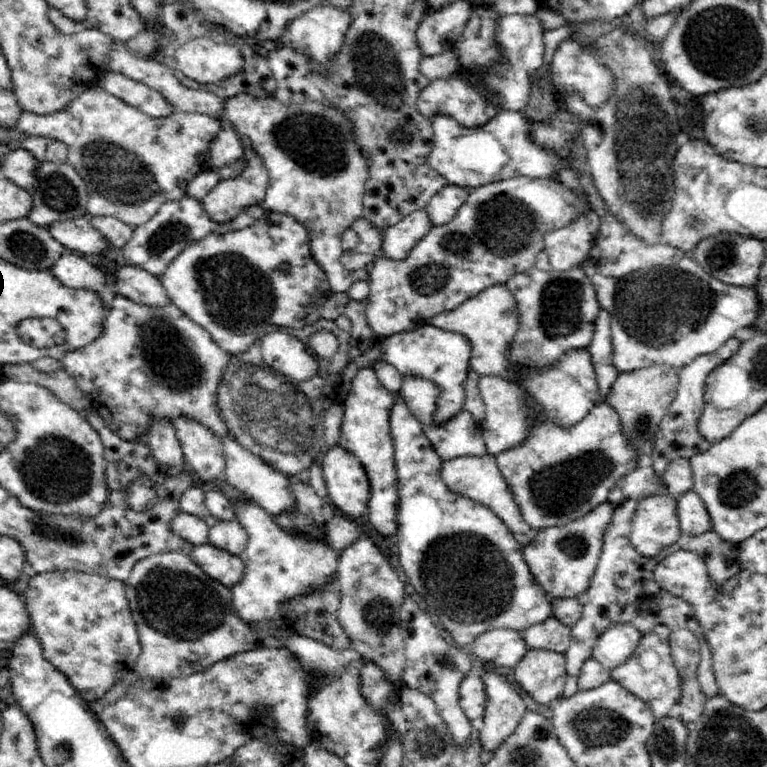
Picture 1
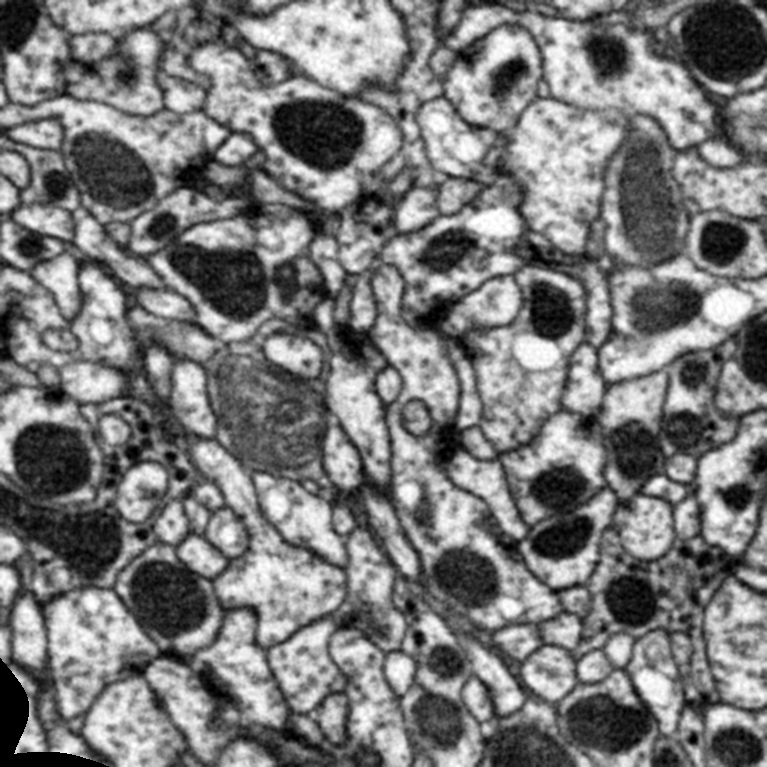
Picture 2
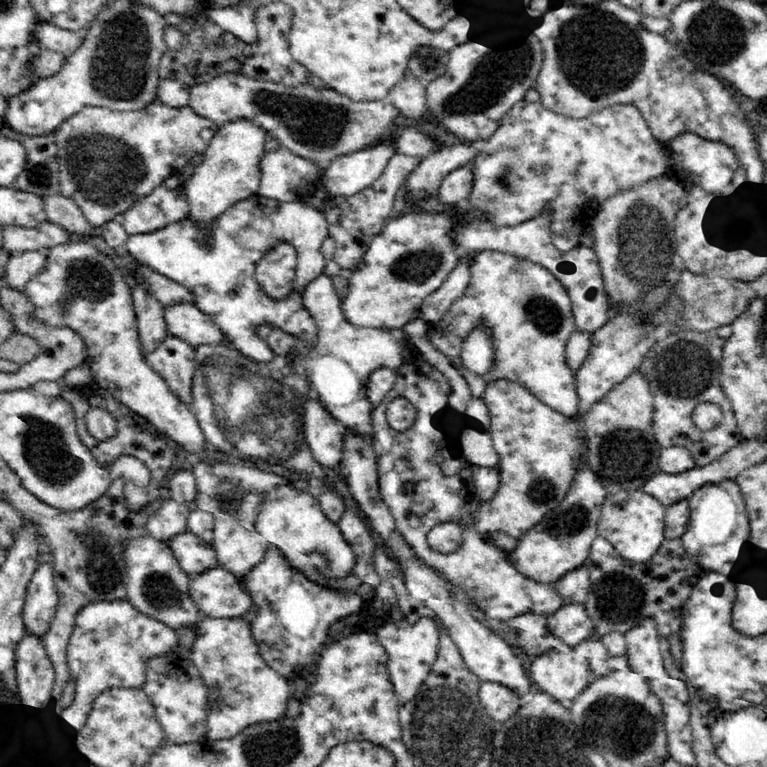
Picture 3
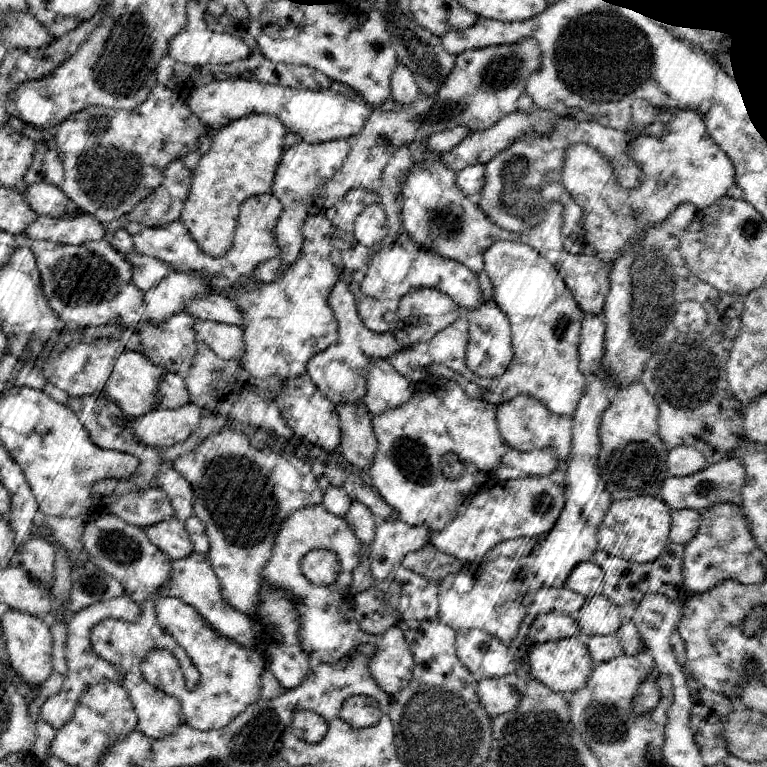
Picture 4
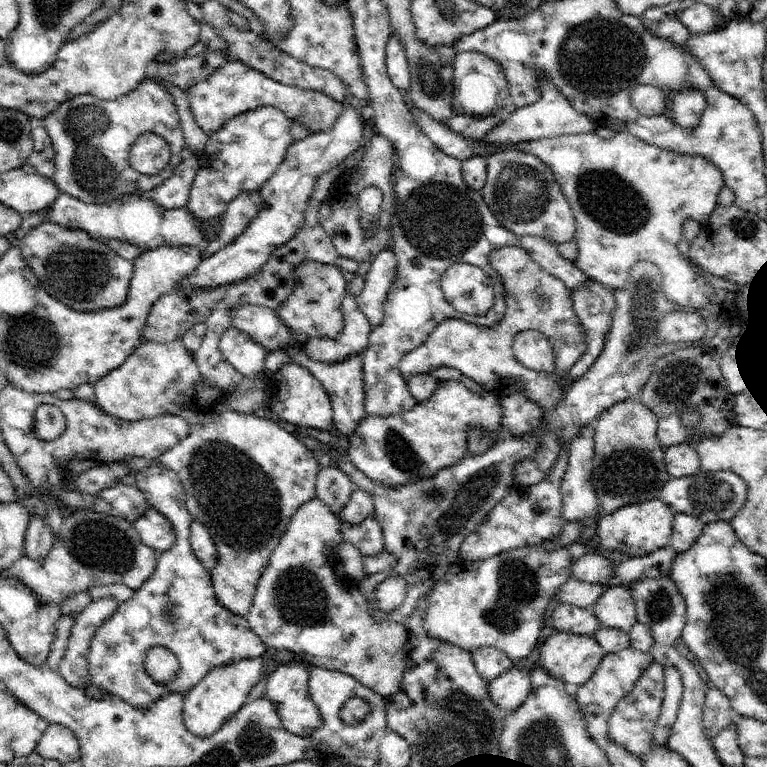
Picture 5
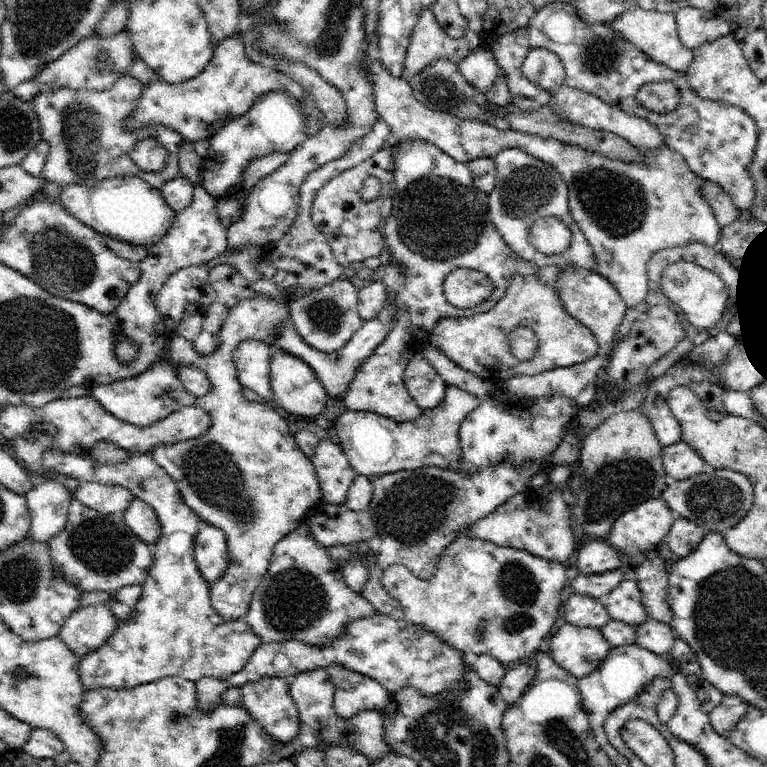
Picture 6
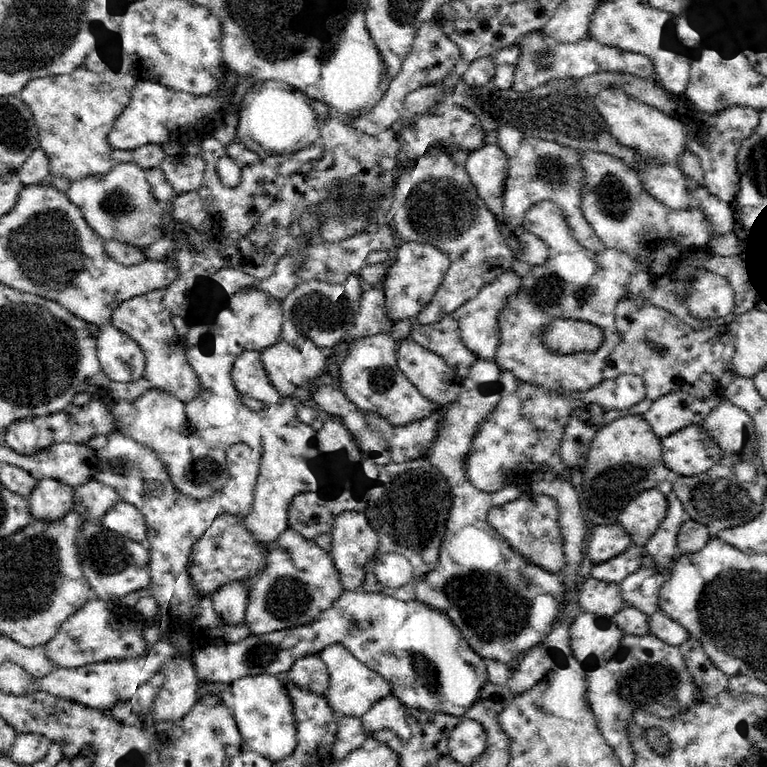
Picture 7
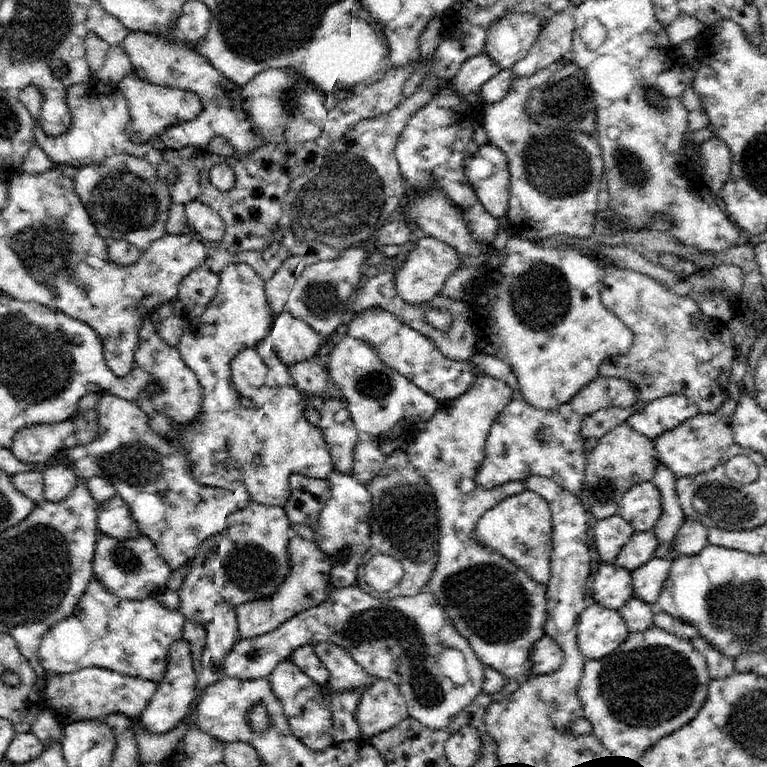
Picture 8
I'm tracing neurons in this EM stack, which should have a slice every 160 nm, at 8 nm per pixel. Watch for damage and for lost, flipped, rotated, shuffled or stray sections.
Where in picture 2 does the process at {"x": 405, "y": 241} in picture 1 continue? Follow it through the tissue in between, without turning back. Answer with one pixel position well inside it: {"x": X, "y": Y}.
{"x": 419, "y": 209}

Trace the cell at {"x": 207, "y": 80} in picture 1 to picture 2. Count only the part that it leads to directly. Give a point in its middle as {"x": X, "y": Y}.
{"x": 319, "y": 143}

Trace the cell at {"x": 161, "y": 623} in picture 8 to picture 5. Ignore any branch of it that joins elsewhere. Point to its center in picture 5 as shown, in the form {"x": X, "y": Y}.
{"x": 74, "y": 669}

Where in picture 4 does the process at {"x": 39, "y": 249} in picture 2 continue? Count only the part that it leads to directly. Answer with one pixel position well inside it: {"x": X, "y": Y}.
{"x": 69, "y": 231}

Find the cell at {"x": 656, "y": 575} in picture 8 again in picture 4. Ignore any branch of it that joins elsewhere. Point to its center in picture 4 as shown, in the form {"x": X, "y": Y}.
{"x": 599, "y": 616}

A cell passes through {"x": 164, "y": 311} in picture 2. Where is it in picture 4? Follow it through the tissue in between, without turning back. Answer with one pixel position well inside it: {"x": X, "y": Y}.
{"x": 227, "y": 341}

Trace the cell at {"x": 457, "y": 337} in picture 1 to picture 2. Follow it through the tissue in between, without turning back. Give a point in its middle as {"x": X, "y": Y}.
{"x": 467, "y": 563}

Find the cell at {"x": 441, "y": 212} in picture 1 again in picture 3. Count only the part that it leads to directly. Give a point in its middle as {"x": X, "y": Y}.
{"x": 458, "y": 186}

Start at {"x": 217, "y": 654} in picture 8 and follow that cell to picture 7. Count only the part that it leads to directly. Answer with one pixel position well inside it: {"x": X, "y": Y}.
{"x": 230, "y": 601}

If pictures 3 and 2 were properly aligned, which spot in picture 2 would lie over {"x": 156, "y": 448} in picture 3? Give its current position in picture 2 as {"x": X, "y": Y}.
{"x": 164, "y": 451}

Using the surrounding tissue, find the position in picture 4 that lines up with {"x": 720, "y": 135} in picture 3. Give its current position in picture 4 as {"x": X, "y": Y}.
{"x": 728, "y": 138}

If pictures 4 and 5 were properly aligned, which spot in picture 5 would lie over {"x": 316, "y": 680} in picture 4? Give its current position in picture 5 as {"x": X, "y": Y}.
{"x": 316, "y": 680}

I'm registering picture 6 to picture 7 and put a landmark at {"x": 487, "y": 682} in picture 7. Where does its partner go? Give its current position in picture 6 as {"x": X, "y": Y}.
{"x": 484, "y": 689}

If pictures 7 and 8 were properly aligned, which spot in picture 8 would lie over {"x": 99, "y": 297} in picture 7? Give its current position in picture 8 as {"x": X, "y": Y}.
{"x": 100, "y": 299}

